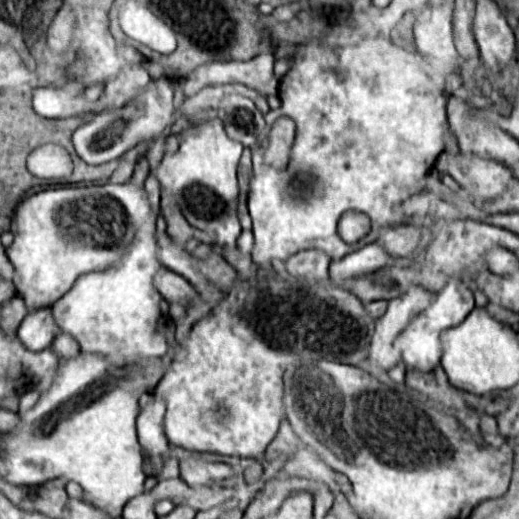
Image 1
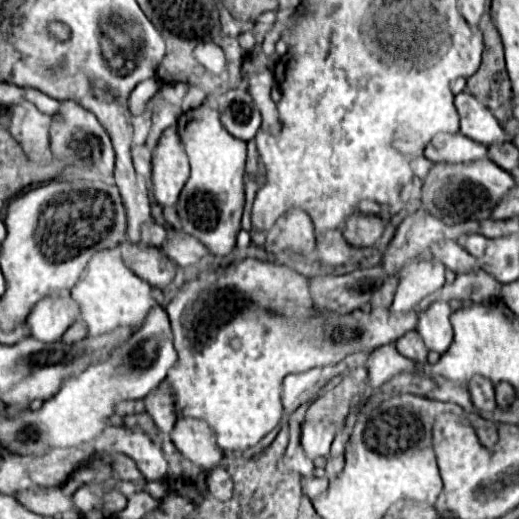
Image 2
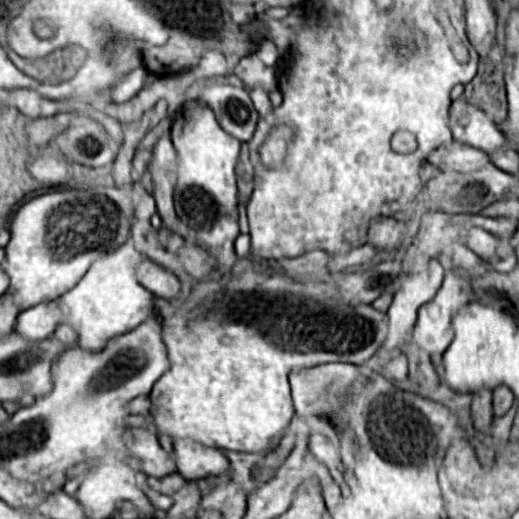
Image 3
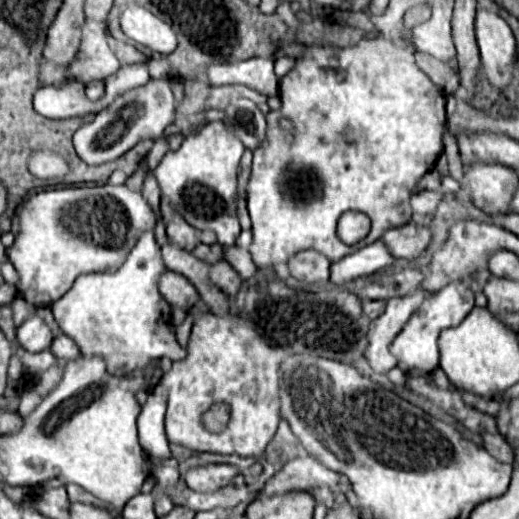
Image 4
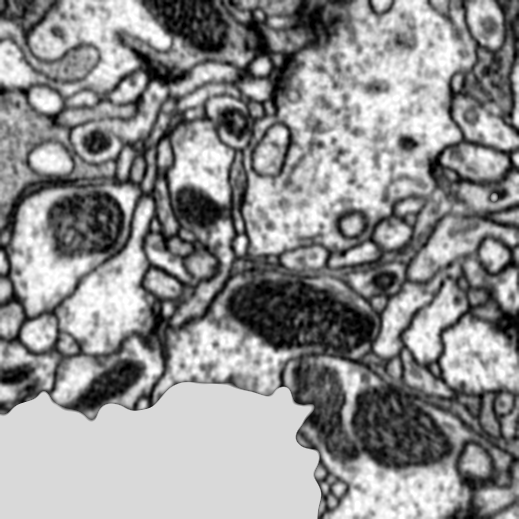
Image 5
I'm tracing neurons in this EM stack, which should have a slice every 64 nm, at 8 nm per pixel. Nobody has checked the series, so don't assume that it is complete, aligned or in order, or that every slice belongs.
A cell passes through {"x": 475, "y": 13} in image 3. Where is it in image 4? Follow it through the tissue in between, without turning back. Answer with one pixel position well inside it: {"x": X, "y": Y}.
{"x": 498, "y": 47}

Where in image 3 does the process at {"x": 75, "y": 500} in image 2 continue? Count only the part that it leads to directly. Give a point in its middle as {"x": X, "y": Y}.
{"x": 85, "y": 419}

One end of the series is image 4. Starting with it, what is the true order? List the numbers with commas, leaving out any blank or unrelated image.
4, 1, 5, 3, 2

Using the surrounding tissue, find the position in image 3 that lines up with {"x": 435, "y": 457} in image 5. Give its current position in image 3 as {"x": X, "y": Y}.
{"x": 429, "y": 463}

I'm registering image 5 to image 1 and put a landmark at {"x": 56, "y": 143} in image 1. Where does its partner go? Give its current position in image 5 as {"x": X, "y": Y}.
{"x": 57, "y": 140}

